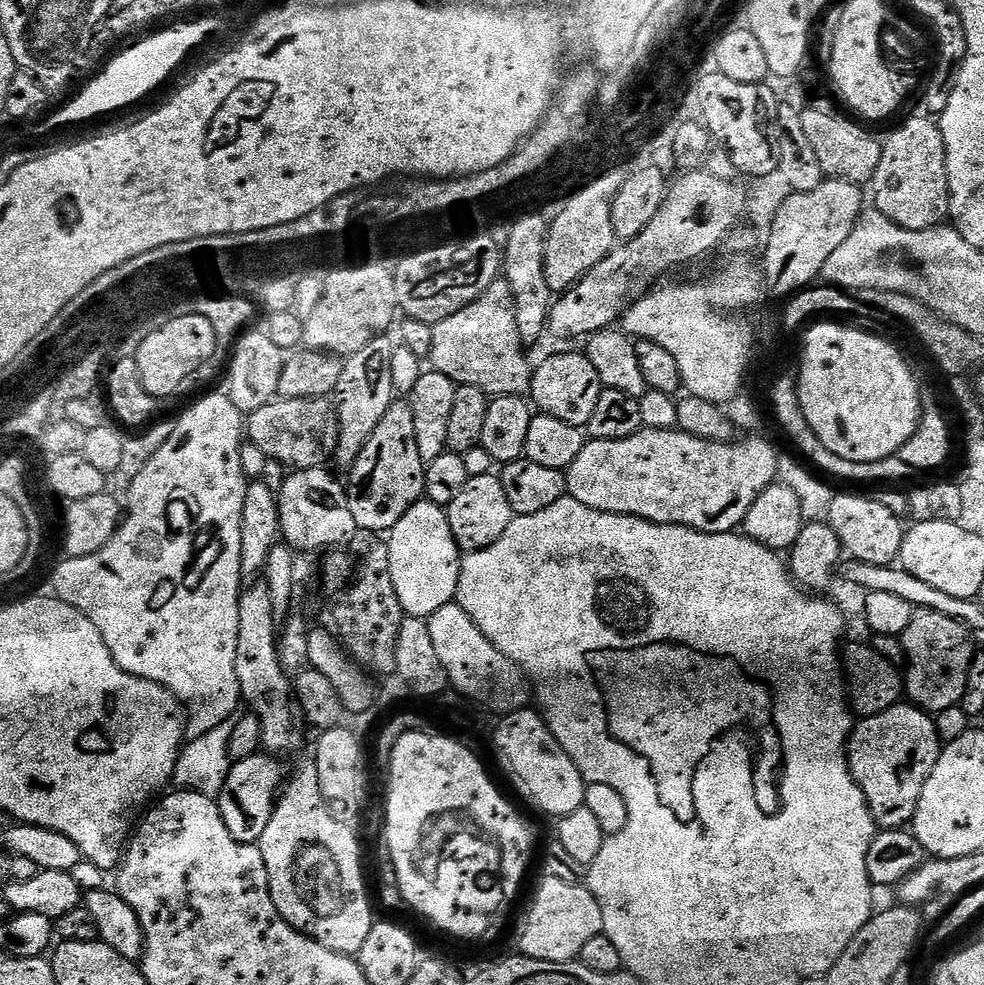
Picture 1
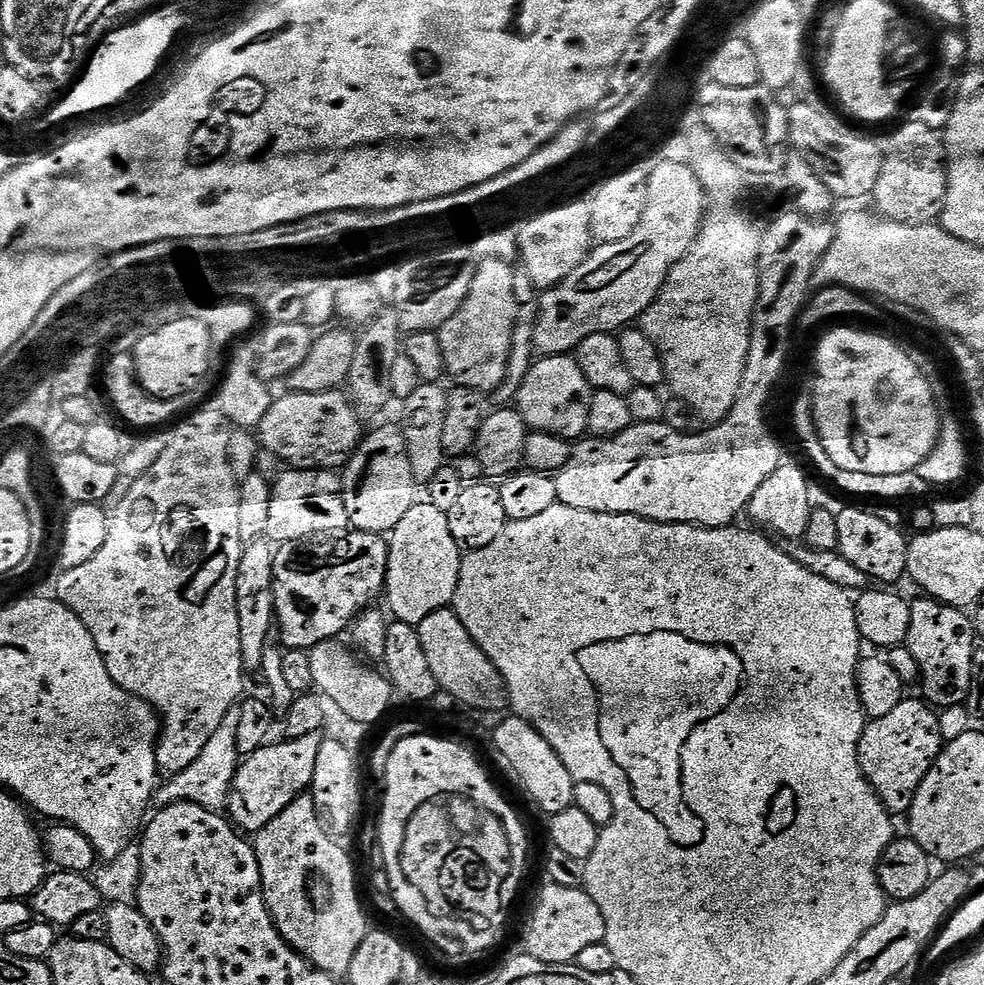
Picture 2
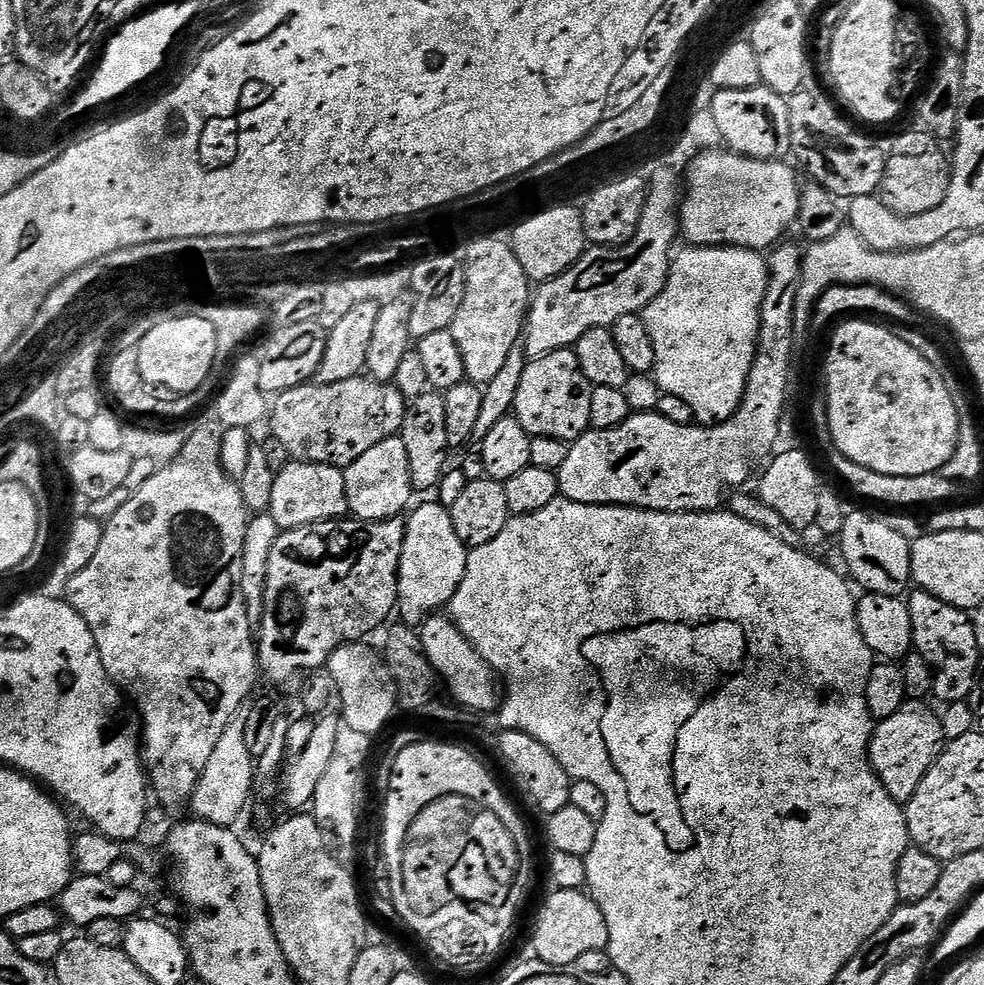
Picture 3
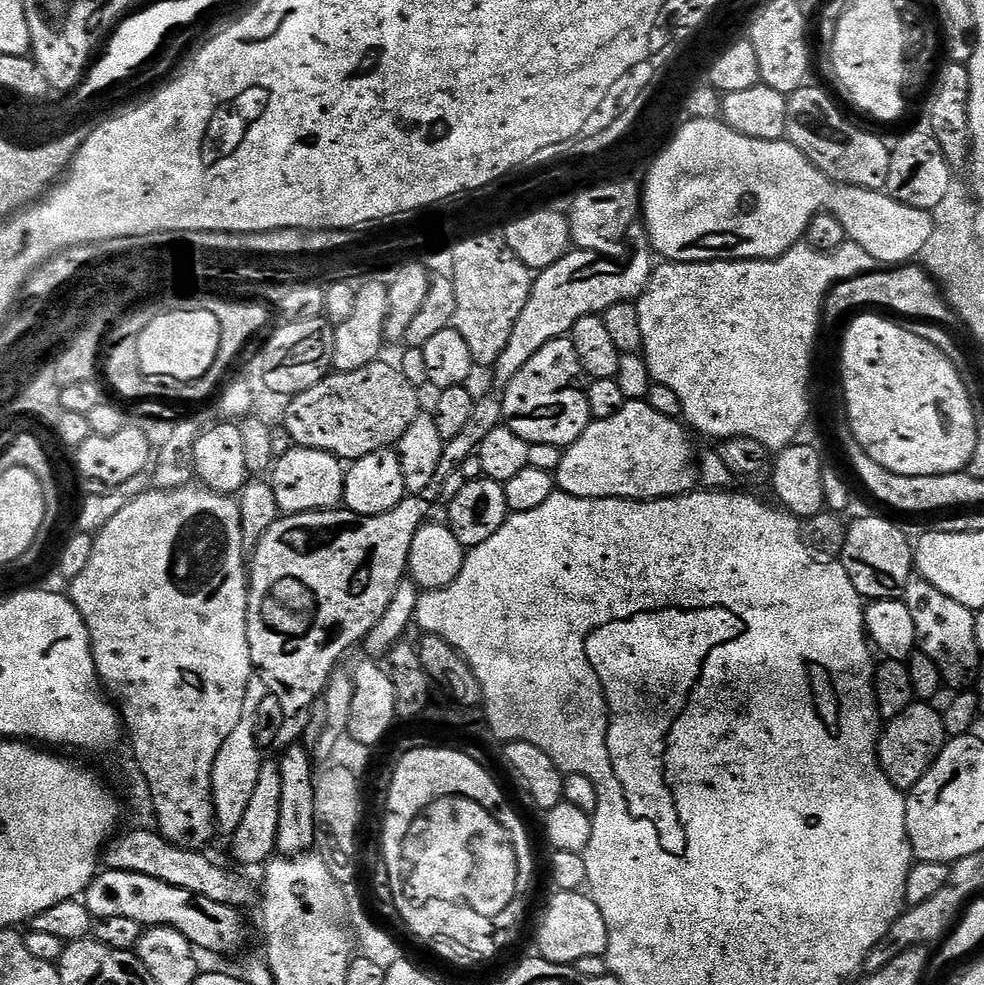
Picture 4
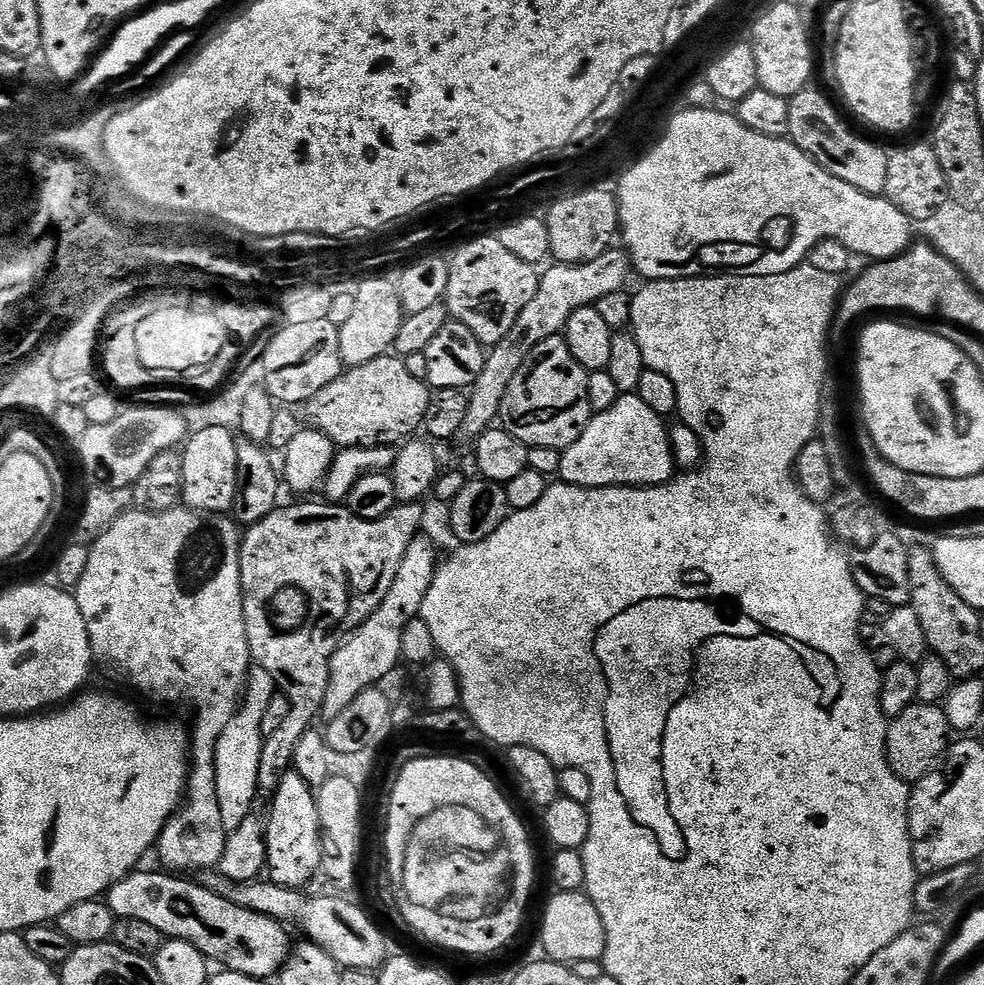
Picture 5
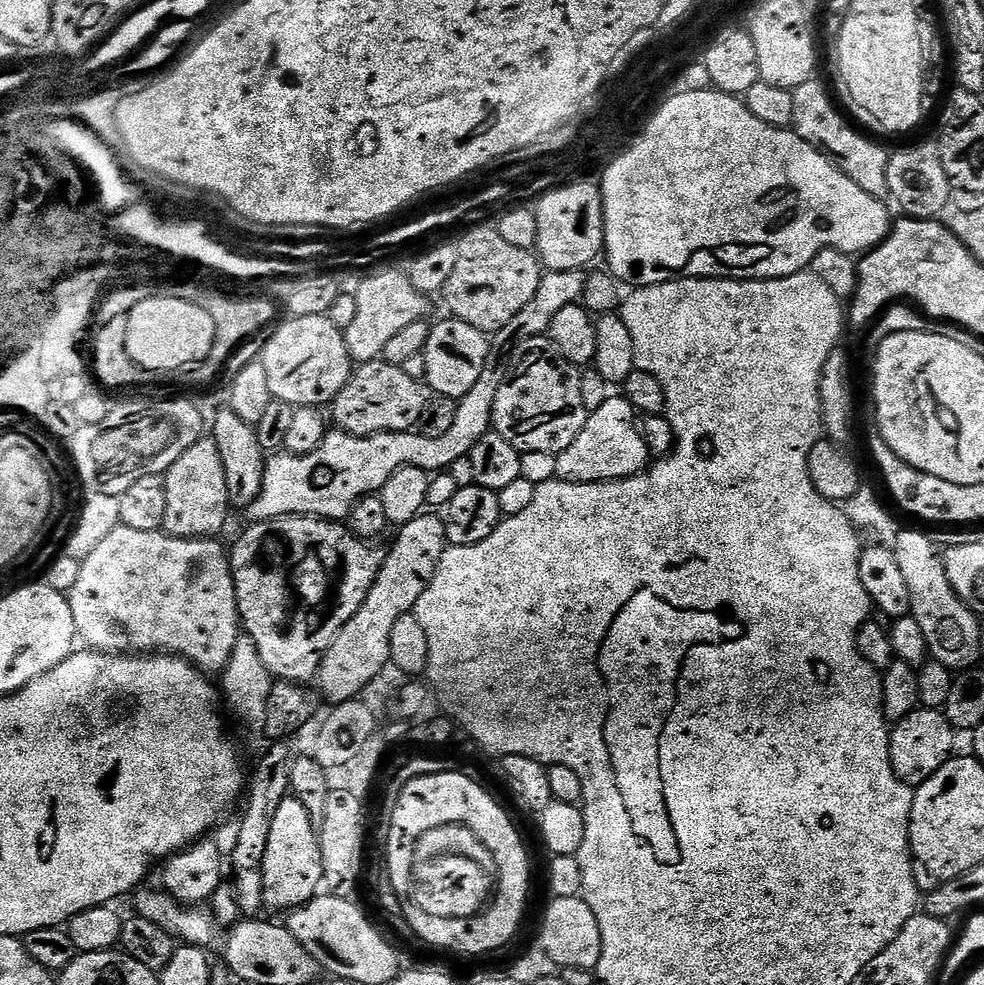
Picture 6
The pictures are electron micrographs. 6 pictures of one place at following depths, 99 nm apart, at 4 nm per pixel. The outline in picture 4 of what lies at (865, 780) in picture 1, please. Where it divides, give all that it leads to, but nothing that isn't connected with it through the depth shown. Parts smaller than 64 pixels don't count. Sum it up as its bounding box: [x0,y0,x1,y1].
[876,702,945,790]

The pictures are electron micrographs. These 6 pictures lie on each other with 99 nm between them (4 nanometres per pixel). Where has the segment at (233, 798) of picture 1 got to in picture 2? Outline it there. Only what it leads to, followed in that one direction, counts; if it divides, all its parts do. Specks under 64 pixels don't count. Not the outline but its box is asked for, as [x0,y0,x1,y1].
[231,733,322,833]

